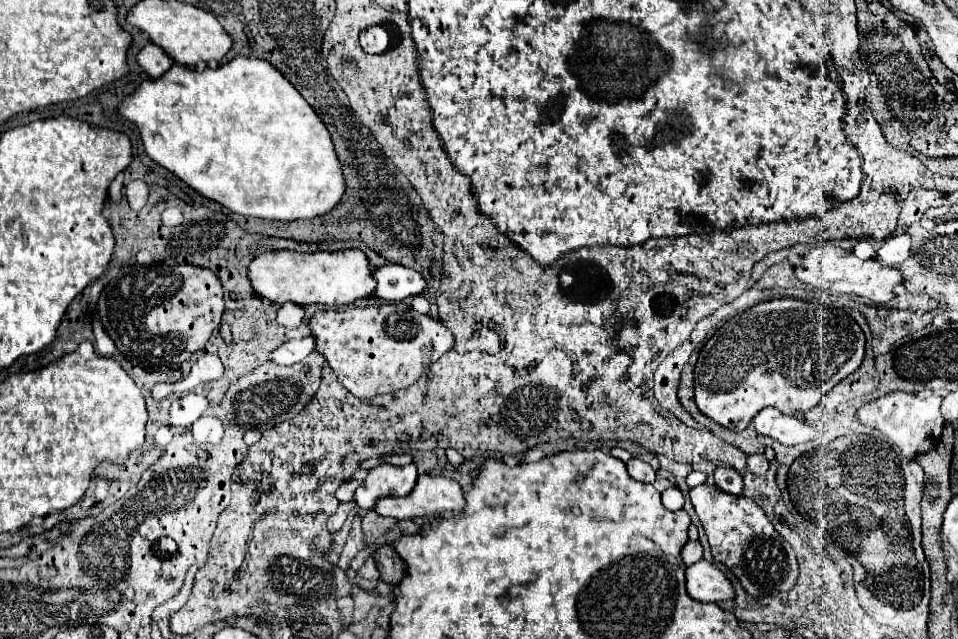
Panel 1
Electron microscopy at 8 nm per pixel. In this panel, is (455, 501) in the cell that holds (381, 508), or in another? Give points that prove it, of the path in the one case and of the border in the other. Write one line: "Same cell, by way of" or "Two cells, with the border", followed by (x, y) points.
Same cell, by way of (405, 509)

